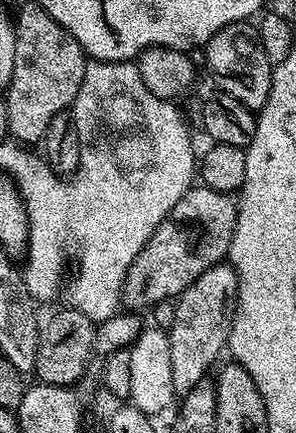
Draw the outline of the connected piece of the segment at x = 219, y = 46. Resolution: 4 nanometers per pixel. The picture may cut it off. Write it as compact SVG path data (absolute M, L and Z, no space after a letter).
M251 23L231 24L218 30L218 34L210 38L202 55L208 59L208 68L216 79L213 80L215 87L221 88L233 98L238 98L238 102L242 102L242 106L246 106L251 112L259 113L266 106L266 98L270 98L274 66L266 58L257 29Z

